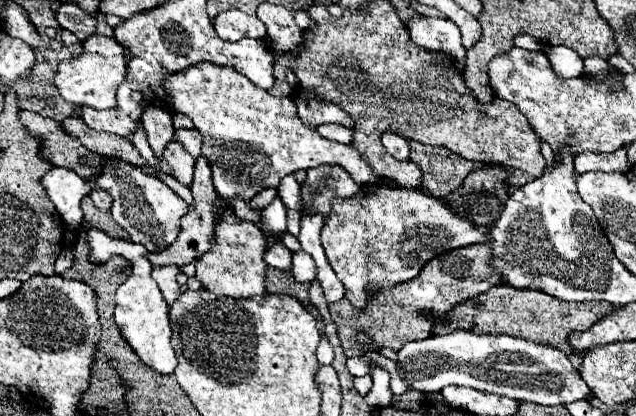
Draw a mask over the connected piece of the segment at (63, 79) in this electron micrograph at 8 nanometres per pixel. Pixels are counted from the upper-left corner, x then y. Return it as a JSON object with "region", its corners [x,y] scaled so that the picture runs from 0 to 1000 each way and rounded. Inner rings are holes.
{"region":[[[145,84],[129,103],[129,132],[123,142],[110,142],[91,156],[88,209],[94,228],[119,257],[138,252],[148,262],[176,262],[182,257],[182,214],[198,180],[198,142],[195,118],[179,99],[179,89]]]}

